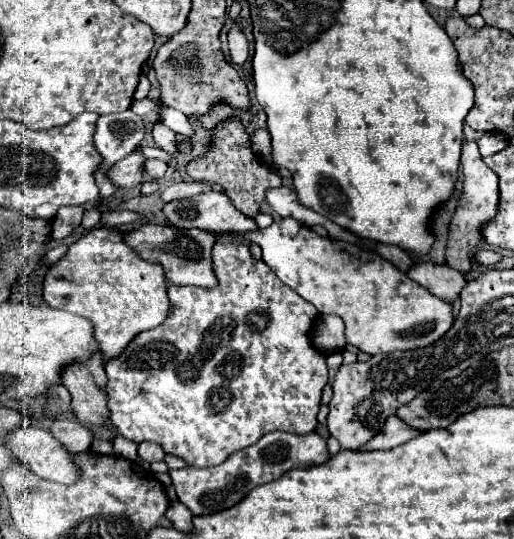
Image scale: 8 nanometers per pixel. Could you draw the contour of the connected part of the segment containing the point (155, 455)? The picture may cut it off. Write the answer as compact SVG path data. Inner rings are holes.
M141 443L139 445L139 457L143 461L153 463L153 461L161 461L165 457L165 453L163 453L163 449L157 443Z

